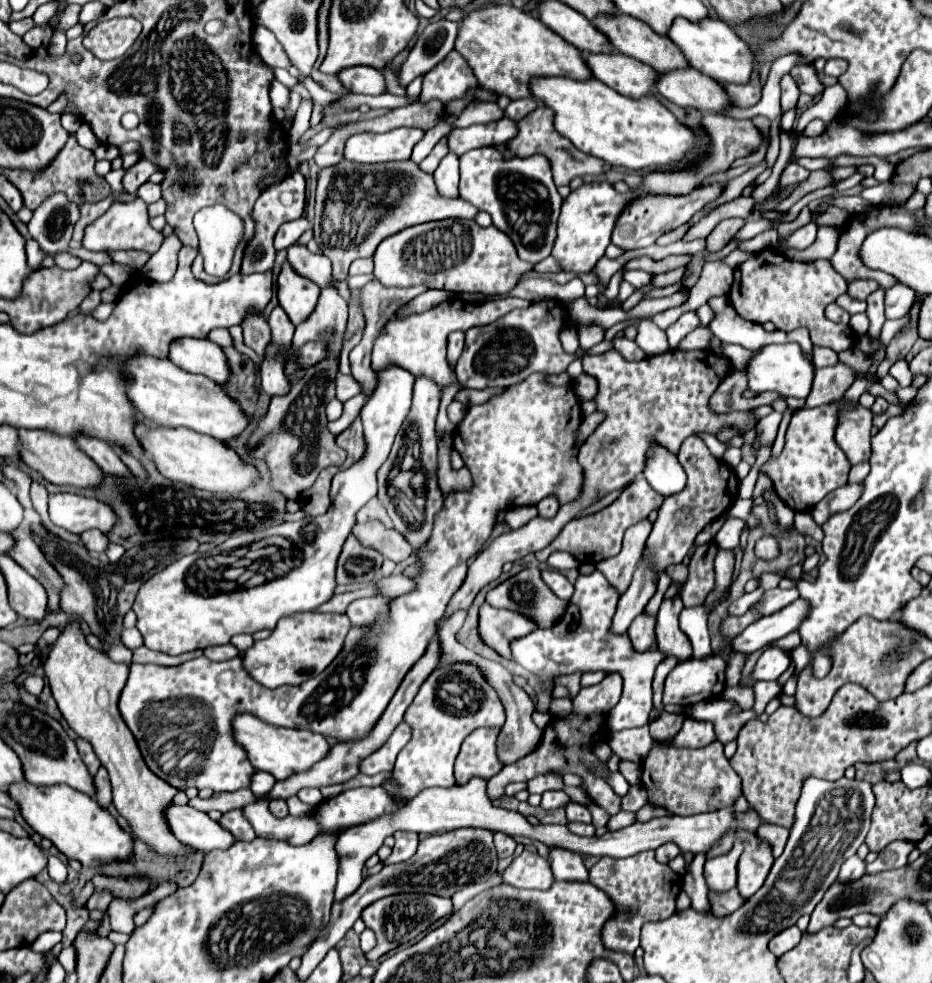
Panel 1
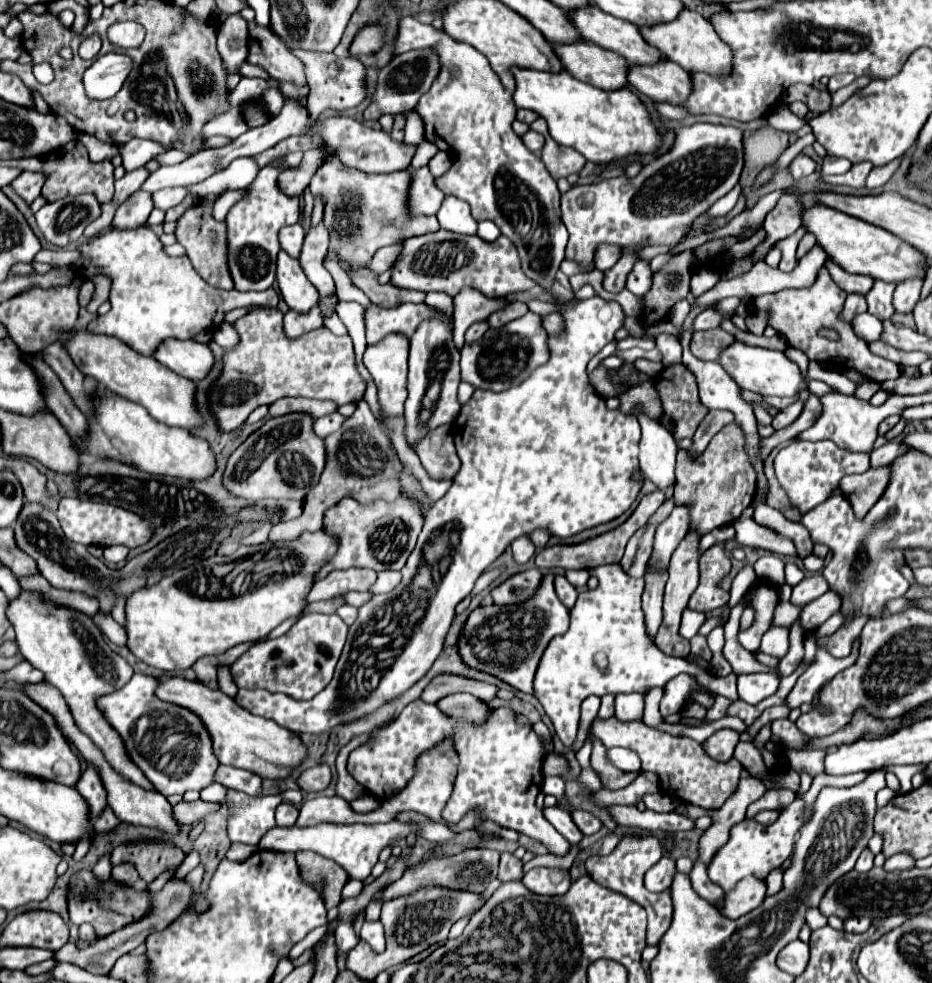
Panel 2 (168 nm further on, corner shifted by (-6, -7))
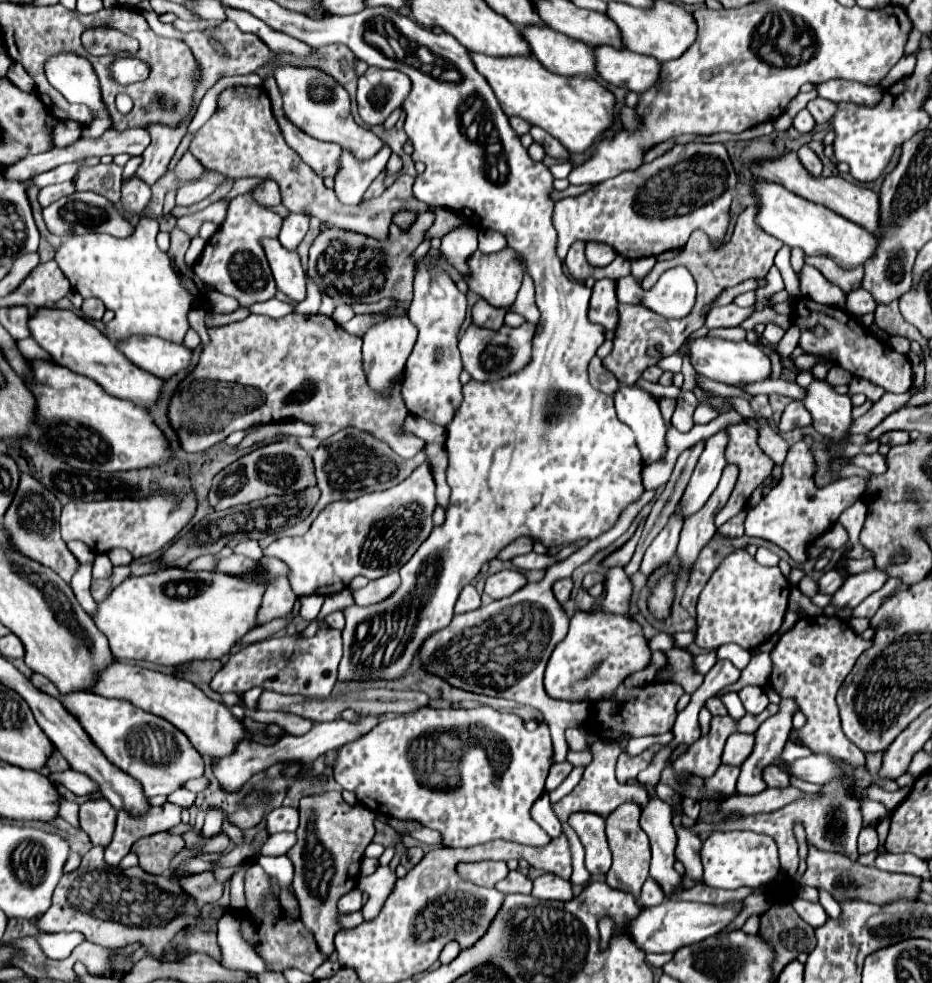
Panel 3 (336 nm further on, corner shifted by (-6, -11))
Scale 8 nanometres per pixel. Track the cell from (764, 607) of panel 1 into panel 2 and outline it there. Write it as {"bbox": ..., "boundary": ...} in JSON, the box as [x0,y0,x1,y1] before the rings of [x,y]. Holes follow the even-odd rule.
{"bbox":[791,573,827,607],"boundary":[[[821,573],[813,575],[813,577],[805,577],[799,585],[793,587],[793,595],[791,595],[791,603],[797,607],[803,607],[807,603],[811,603],[813,599],[821,597],[827,591],[827,581],[823,579]]]}

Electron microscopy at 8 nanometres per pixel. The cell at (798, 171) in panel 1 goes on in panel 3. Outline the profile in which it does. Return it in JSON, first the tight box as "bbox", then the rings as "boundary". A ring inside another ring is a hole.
{"bbox":[797,145,823,177],"boundary":[[[803,145],[803,147],[797,151],[797,155],[799,155],[801,163],[805,165],[805,169],[809,169],[809,171],[811,171],[811,175],[815,175],[815,177],[819,177],[819,175],[821,175],[823,163],[821,163],[821,159],[817,157],[817,153],[815,153],[811,147]]]}

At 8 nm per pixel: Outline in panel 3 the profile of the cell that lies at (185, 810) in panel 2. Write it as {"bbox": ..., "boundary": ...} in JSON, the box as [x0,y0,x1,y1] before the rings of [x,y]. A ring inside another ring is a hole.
{"bbox":[105,803,181,867],"boundary":[[[165,803],[161,807],[151,807],[147,813],[131,815],[127,811],[117,813],[117,829],[113,835],[111,845],[105,849],[105,859],[113,867],[131,851],[131,845],[145,837],[159,831],[169,831],[181,823],[181,807],[173,803]]]}

